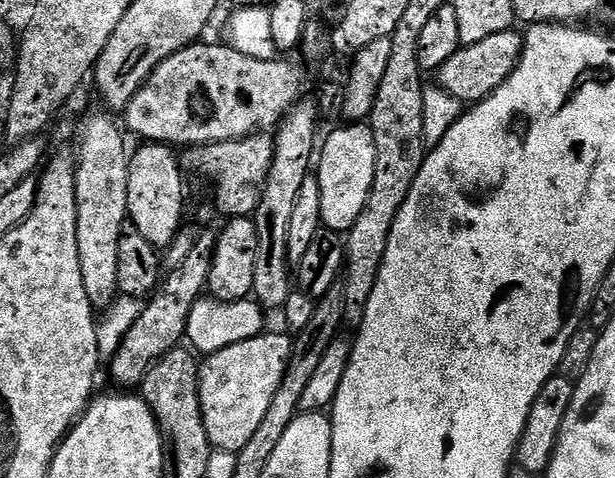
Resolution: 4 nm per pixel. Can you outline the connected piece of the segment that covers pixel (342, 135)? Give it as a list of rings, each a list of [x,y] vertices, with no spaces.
[[[344,123],[328,138],[323,138],[318,149],[318,164],[314,176],[322,191],[321,226],[332,229],[341,235],[358,223],[358,215],[362,215],[362,207],[366,207],[366,195],[370,195],[370,187],[374,187],[374,131],[368,123]]]

